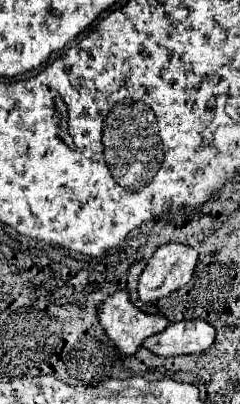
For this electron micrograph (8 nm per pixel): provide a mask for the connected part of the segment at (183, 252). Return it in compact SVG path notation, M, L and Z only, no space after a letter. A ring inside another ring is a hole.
M181 243L161 245L139 277L139 299L151 303L187 285L195 273L197 251Z

